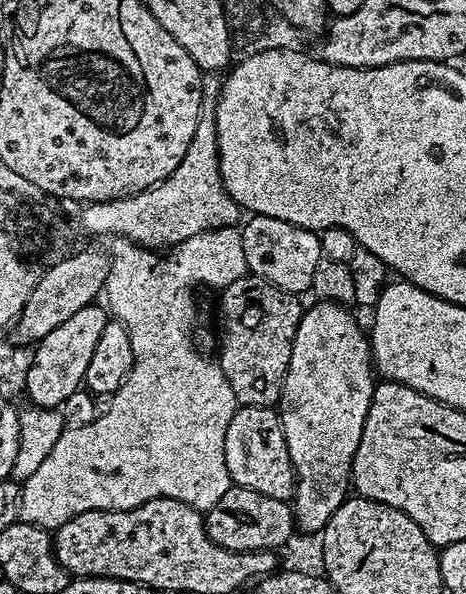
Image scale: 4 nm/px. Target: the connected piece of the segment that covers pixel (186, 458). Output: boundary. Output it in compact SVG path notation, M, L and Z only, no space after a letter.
M234 226L208 230L204 234L196 234L193 238L175 244L165 254L159 254L149 248L142 248L138 244L134 244L133 241L127 240L124 236L113 237L109 244L110 269L108 270L108 278L104 289L104 300L106 296L107 302L105 301L105 303L108 305L109 315L117 323L123 324L130 335L130 354L132 357L130 373L126 381L109 397L108 403L110 405L104 410L102 408L95 418L86 425L79 428L67 427L60 434L60 438L57 439L56 446L53 446L52 450L49 451L48 458L44 459L44 462L37 467L30 478L20 484L22 493L18 499L18 520L23 524L53 530L64 526L64 522L68 522L68 518L72 518L76 514L84 514L88 510L123 512L129 508L140 506L149 500L159 500L161 496L169 500L179 500L199 510L205 510L215 506L216 502L219 502L220 498L223 497L224 492L229 490L232 485L226 459L224 458L224 438L228 434L228 422L232 422L232 414L238 411L240 405L238 399L232 394L232 386L228 386L228 378L224 378L222 369L218 367L213 359L208 360L198 353L197 346L190 341L189 332L194 328L194 288L206 287L221 290L227 288L232 282L236 282L236 278L247 275L248 269L244 258L241 231Z

